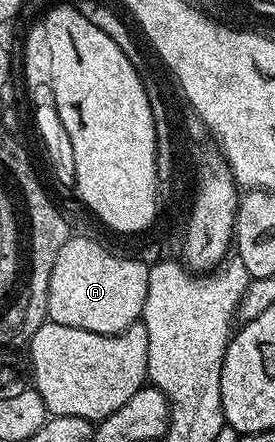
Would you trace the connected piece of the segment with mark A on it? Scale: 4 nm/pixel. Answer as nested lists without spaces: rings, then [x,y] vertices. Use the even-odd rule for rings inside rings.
[[[70,235],[63,250],[59,250],[59,258],[55,258],[55,266],[51,270],[49,320],[63,326],[75,326],[79,330],[91,330],[95,334],[119,334],[127,330],[127,326],[138,323],[147,302],[149,265],[129,256],[108,252],[99,241],[89,236]]]

